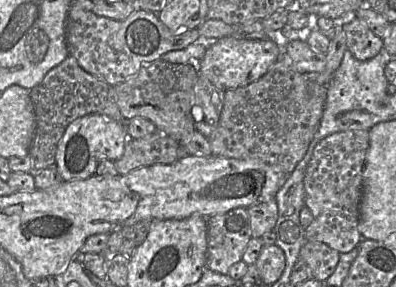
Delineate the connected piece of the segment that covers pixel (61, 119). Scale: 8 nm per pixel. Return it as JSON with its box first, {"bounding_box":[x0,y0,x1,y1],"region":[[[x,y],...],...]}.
{"bounding_box":[29,55,130,173],"region":[[[70,55],[52,68],[29,93],[36,120],[36,130],[29,152],[33,161],[33,173],[55,165],[58,144],[68,125],[77,118],[88,114],[101,114],[119,122],[126,129],[127,122],[130,121],[120,112],[115,99],[115,87],[83,70]]]}

